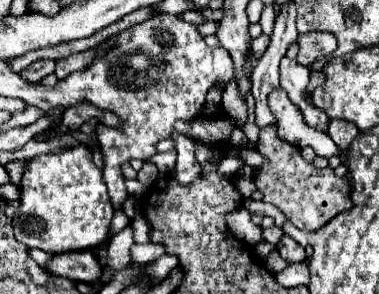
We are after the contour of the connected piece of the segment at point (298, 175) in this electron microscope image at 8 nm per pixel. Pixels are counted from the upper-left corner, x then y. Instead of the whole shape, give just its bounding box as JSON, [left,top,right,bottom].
[254,126,352,232]

